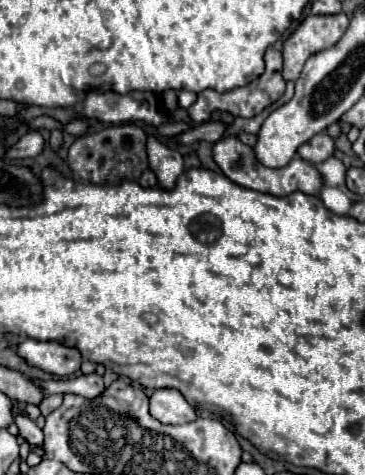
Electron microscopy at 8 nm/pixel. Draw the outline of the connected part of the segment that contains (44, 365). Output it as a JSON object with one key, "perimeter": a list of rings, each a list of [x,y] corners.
{"perimeter":[[[27,338],[17,348],[19,356],[25,358],[31,366],[37,366],[49,374],[69,376],[81,368],[81,354],[77,348],[69,348],[61,342],[41,342]]]}

